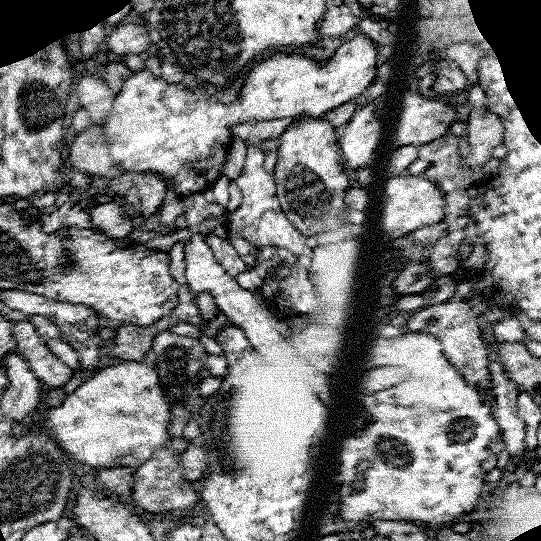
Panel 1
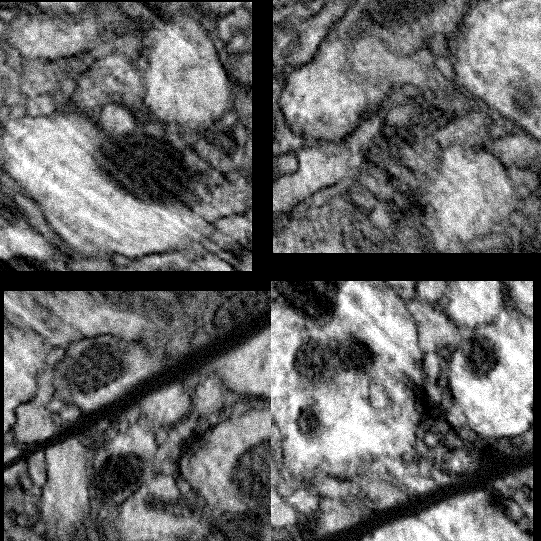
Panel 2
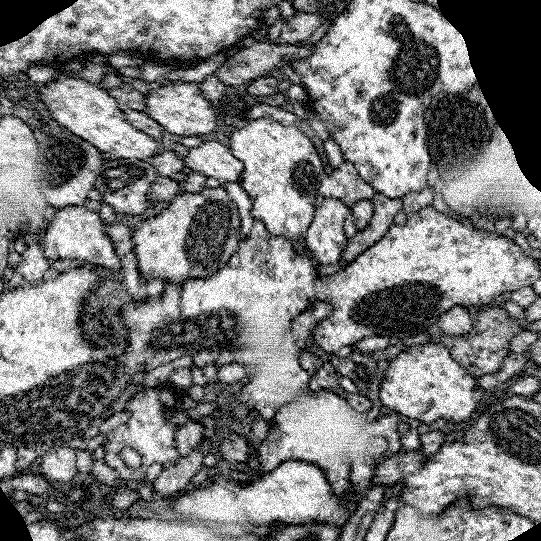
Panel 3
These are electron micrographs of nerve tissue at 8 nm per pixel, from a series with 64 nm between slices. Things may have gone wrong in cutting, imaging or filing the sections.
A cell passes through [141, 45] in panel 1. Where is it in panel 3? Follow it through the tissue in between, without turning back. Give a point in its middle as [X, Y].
[57, 464]

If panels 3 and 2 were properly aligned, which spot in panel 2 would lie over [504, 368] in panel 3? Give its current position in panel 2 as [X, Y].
[112, 47]

